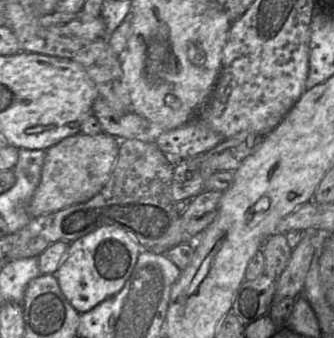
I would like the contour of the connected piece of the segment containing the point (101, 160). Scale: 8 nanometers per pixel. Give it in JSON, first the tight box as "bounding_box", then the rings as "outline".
{"bounding_box":[28,132,119,218],"outline":[[[79,132],[49,147],[46,150],[40,182],[28,206],[32,218],[86,202],[99,193],[113,171],[119,142],[105,132],[96,135]]]}

